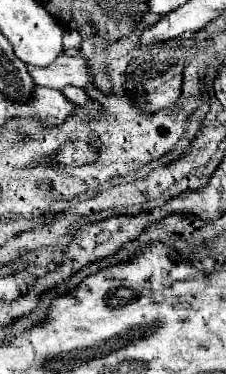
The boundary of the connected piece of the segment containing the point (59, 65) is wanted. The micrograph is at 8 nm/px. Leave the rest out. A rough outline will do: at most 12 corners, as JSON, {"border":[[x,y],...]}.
{"border":[[62,54],[54,64],[28,72],[38,86],[62,90],[94,82],[82,56]]}

